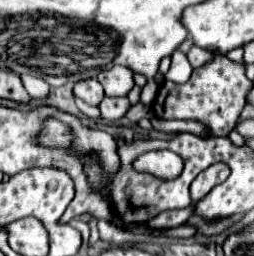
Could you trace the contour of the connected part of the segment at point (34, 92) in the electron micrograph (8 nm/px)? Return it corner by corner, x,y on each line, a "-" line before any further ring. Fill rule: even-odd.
21,75
21,81
25,85
25,89
29,91
29,95
33,99
39,99
39,101
45,101
47,95
49,95
49,87
43,79
39,77
33,77
33,75

